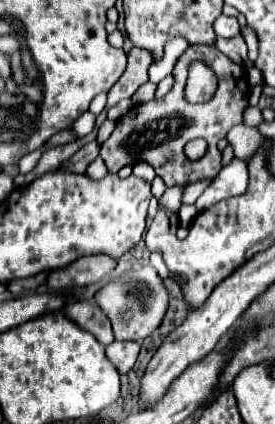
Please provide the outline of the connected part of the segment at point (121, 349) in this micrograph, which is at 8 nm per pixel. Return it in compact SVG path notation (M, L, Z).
M113 341L111 345L107 345L107 357L109 361L119 369L119 373L127 373L139 355L139 343L135 341Z

